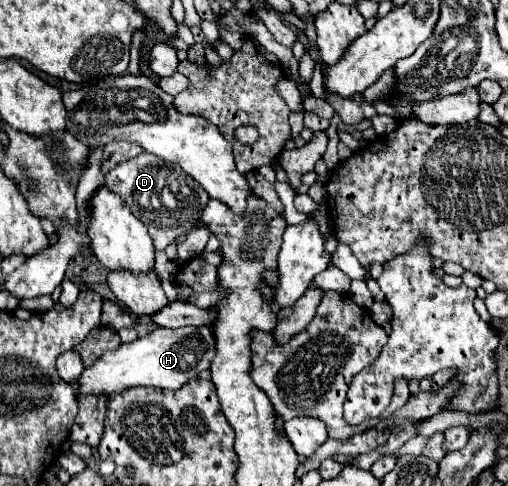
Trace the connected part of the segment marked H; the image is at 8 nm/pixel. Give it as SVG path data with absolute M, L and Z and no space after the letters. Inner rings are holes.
M158 327L152 333L136 339L132 343L120 345L116 351L104 353L92 367L84 369L78 383L78 393L82 395L110 395L134 385L158 387L158 389L174 389L178 391L188 379L196 379L198 373L210 369L212 357L216 355L216 337L212 327L180 327L180 329L164 329Z

